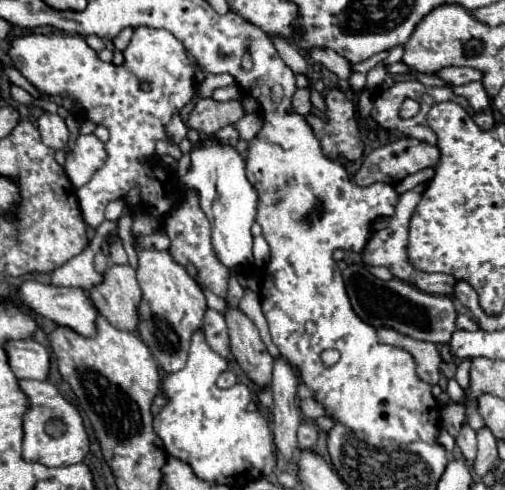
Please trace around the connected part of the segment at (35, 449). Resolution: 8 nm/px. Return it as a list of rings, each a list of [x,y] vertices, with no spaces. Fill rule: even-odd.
[[[23,379],[23,381],[19,381],[19,385],[29,397],[29,411],[23,417],[23,431],[25,431],[23,457],[25,457],[25,461],[35,461],[35,463],[41,463],[41,465],[47,465],[47,467],[81,463],[83,457],[89,453],[89,437],[87,437],[87,431],[85,431],[85,425],[83,425],[79,411],[49,381],[27,381],[27,379]],[[51,419],[61,419],[67,425],[67,433],[61,439],[47,435],[45,425]]]

